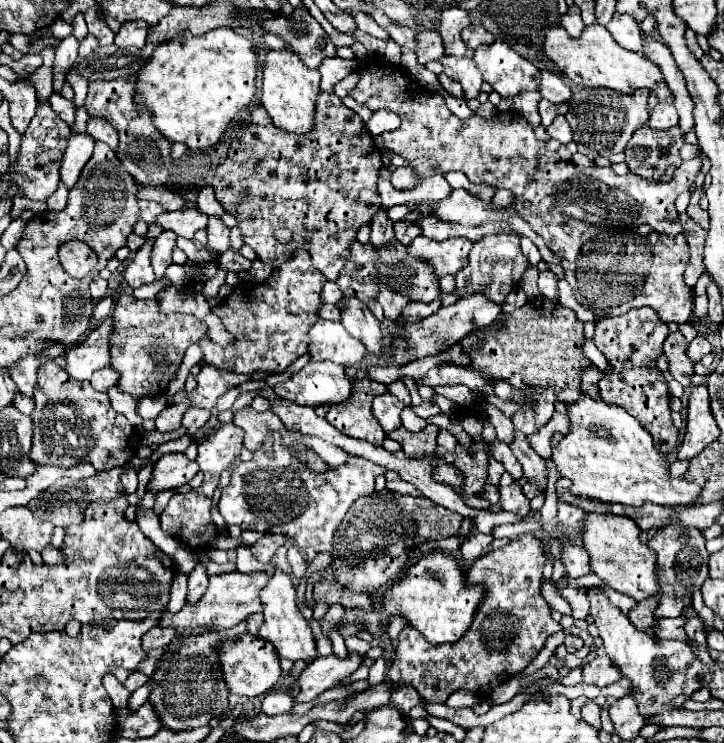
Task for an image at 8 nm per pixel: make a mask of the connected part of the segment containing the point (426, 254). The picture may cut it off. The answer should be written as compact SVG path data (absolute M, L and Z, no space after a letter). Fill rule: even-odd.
M417 237L413 239L413 243L409 245L409 255L411 257L419 257L419 259L427 259L435 273L439 277L447 275L447 273L457 273L459 269L463 269L467 265L467 255L471 251L473 243L463 239L463 237L455 237L455 239L447 239L447 241L433 241L427 237Z

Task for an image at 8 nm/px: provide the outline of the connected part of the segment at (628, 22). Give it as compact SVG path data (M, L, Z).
M615 13L613 19L609 21L607 29L611 31L613 39L623 49L629 49L629 51L641 51L643 49L643 37L641 37L639 23L631 15L619 15L619 13Z

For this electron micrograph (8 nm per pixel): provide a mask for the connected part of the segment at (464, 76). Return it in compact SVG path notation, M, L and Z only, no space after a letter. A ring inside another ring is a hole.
M443 55L439 59L439 63L441 63L445 75L449 75L455 81L461 83L467 101L469 99L475 99L479 95L483 79L481 79L481 73L477 71L477 65L475 65L473 59L469 59L469 57L447 57L447 55Z

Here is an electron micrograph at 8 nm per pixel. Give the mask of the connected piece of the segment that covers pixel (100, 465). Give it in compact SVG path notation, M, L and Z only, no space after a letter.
M45 363L39 369L31 417L35 419L31 459L39 465L69 469L79 463L91 463L95 469L113 469L123 467L135 455L139 433L111 407L109 395L95 391L89 381L73 379L65 369L53 363Z

